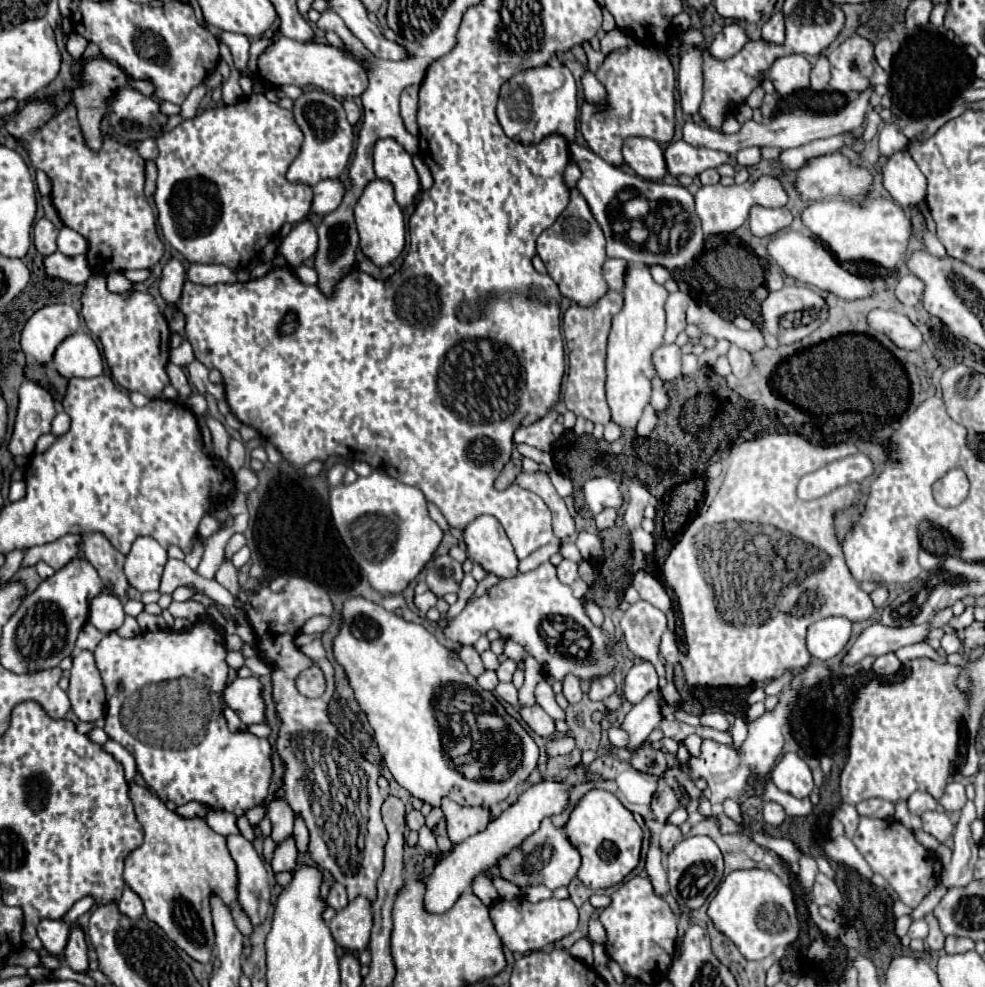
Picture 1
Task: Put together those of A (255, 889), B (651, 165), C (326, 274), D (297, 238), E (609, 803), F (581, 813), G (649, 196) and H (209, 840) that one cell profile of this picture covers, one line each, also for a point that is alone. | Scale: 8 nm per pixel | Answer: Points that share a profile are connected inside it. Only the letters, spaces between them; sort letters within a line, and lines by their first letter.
A
B
C
D
E F
G
H

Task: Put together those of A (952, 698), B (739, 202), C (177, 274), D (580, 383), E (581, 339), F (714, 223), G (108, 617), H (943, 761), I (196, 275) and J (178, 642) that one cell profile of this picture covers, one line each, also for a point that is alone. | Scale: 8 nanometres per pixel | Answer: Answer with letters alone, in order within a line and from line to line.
A H
B F
C
D E
G
I
J

